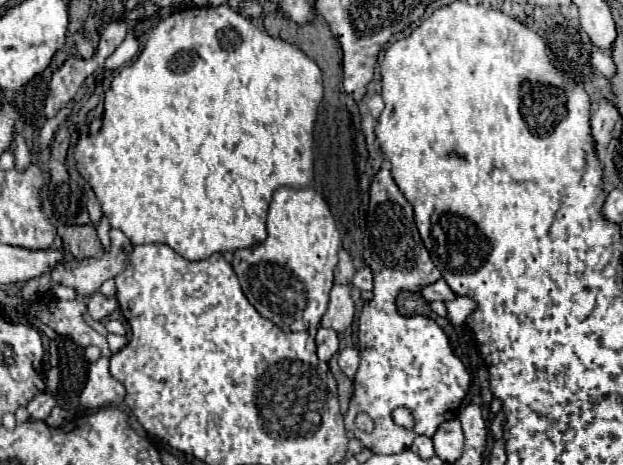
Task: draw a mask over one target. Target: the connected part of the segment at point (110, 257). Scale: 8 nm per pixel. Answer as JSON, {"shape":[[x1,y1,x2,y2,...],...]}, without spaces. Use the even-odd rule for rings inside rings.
{"shape":[[116,228,110,230,110,250,102,258,68,260,52,270,54,282,72,286,80,296,94,294,108,278,116,278,130,262,130,240]]}

